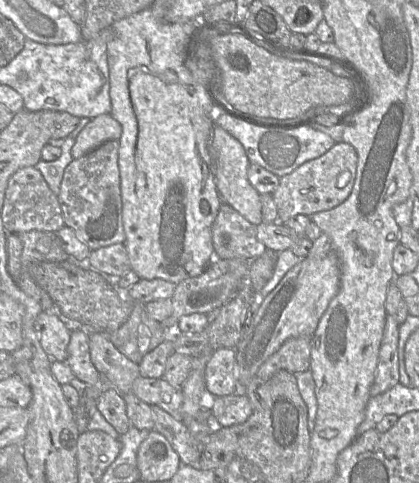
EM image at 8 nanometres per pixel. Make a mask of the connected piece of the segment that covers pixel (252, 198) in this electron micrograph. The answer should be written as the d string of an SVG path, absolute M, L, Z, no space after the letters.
M214 125L213 136L210 140L210 153L211 155L213 153L213 174L221 201L233 207L255 226L262 223L260 193L248 180L250 161L243 145L222 127Z

